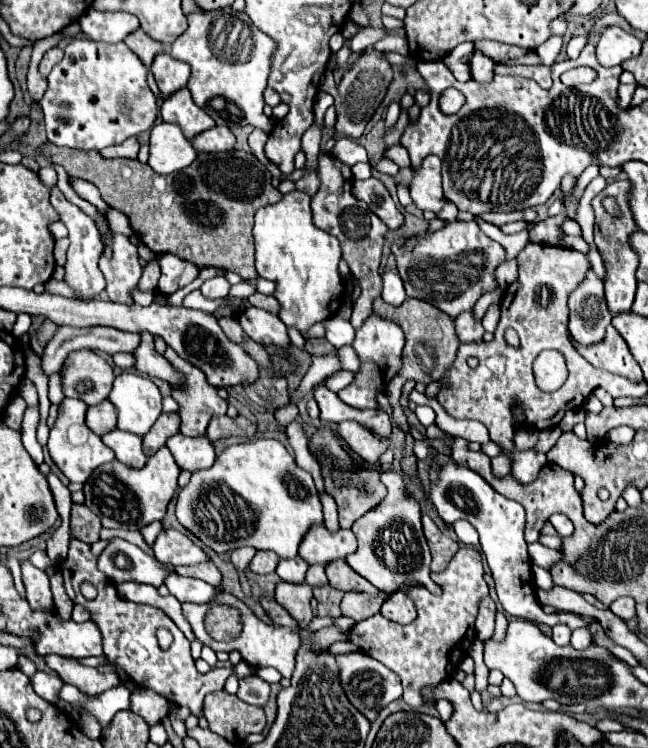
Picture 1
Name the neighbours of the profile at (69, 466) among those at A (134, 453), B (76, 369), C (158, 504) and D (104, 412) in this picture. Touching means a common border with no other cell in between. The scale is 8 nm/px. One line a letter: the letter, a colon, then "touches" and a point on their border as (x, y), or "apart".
A: touches (108, 447)
B: touches (78, 400)
C: touches (96, 467)
D: touches (87, 425)

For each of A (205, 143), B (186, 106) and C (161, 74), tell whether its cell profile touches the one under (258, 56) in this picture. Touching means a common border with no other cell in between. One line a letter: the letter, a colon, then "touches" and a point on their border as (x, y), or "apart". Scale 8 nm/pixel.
A: touches (225, 126)
B: touches (199, 106)
C: touches (183, 61)

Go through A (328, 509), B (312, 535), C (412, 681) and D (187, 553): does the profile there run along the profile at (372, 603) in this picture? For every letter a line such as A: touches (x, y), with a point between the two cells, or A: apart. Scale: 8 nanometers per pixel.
A: apart
B: apart
C: touches (366, 617)
D: apart

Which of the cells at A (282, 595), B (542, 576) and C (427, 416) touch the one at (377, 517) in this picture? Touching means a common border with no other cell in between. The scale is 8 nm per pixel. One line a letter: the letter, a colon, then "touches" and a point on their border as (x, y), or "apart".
A: apart
B: apart
C: apart

